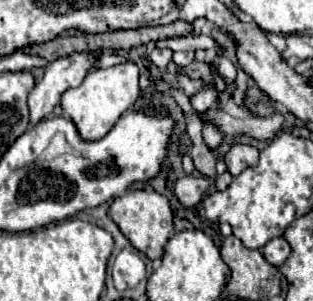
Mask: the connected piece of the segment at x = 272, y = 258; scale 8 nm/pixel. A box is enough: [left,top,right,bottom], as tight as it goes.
[262,238,290,266]

